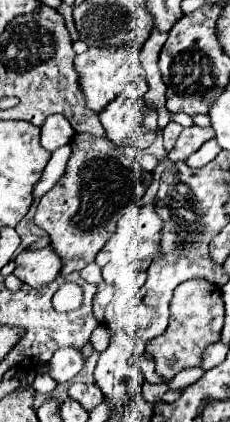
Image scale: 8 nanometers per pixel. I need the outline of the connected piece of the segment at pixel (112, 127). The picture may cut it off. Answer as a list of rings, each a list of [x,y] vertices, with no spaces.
[[[137,76],[125,86],[123,94],[119,94],[119,98],[115,98],[115,102],[103,110],[99,120],[105,128],[105,138],[111,144],[121,146],[133,130],[143,126],[143,102],[147,90],[149,86],[145,82],[145,76]]]

